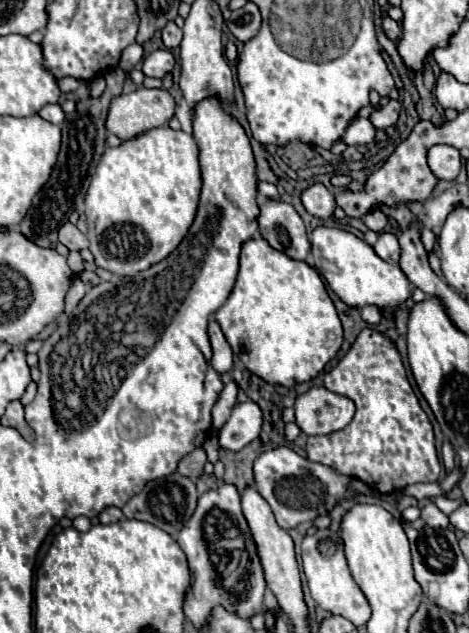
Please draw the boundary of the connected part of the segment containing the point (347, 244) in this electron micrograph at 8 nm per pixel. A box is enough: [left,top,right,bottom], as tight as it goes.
[311,226,409,312]

